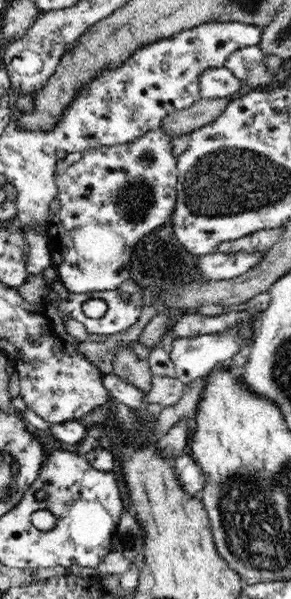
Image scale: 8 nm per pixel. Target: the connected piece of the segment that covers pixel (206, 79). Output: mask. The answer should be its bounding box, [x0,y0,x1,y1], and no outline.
[197,66,247,98]

